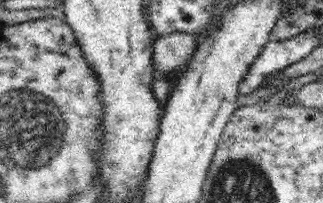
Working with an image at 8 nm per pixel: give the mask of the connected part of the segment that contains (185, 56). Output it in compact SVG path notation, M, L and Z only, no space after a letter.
M172 32L168 36L160 36L154 42L154 70L164 76L184 70L184 66L194 58L198 44L200 42L194 34Z

